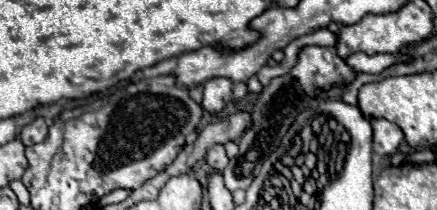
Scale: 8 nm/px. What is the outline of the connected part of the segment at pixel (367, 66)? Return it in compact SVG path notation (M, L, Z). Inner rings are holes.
M356 53L356 55L350 55L344 61L350 67L356 67L356 71L362 71L362 73L380 73L382 69L390 67L396 61L408 61L408 57L402 55L402 53L398 53L398 55L366 55L366 53Z

